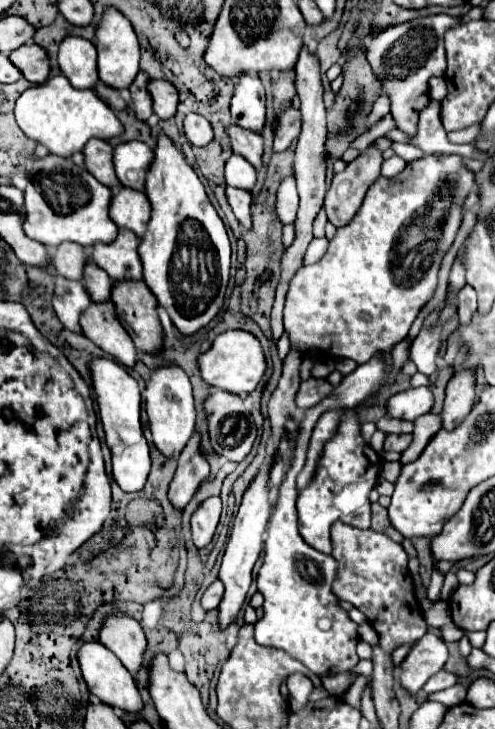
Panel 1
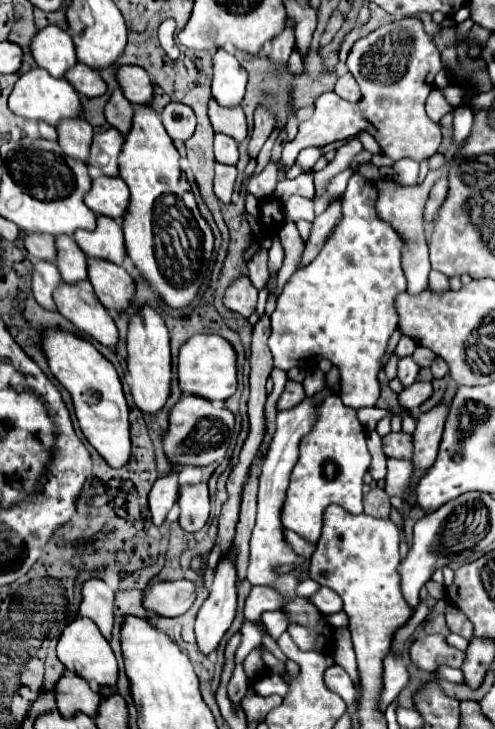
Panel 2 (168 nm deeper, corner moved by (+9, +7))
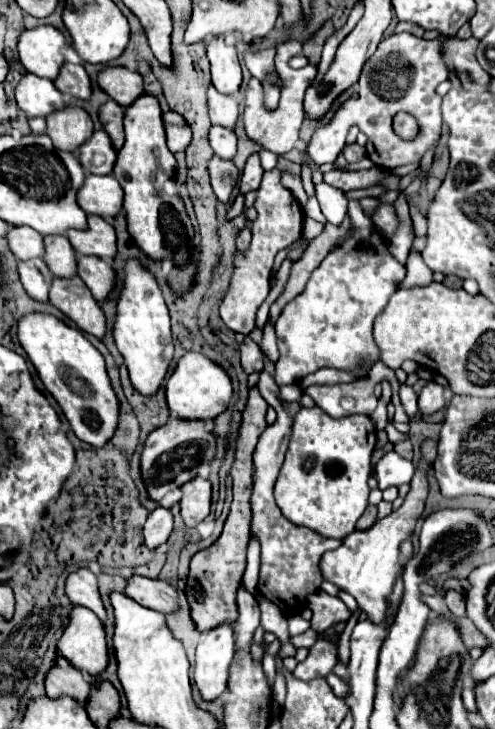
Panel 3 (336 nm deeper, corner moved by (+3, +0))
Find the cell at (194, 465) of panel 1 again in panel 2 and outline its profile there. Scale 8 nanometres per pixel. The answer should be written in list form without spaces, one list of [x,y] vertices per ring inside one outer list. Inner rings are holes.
[[[172,469],[168,475],[156,479],[150,497],[148,497],[148,505],[150,505],[150,513],[152,513],[152,521],[154,525],[162,525],[168,511],[172,509],[172,505],[178,499],[178,471]]]

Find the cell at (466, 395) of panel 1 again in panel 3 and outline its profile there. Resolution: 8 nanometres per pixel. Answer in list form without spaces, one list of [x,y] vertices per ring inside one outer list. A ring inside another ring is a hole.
[[[426,440],[422,446],[422,456],[424,464],[416,470],[412,482],[410,482],[410,492],[404,500],[404,504],[394,510],[390,516],[384,520],[378,520],[372,528],[368,530],[354,530],[342,540],[342,546],[326,552],[322,558],[322,574],[326,580],[334,582],[338,588],[348,590],[356,600],[358,606],[368,614],[372,622],[384,620],[386,616],[386,596],[392,592],[396,574],[400,570],[400,542],[408,540],[414,532],[416,520],[420,518],[424,510],[424,502],[428,496],[428,482],[426,482],[426,462],[434,462],[436,458],[436,442]]]

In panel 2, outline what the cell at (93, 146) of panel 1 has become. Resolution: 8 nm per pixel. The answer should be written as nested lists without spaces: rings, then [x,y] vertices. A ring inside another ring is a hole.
[[[72,119],[72,121],[62,121],[58,131],[58,145],[62,151],[78,161],[88,163],[88,149],[92,145],[94,131],[86,119]]]

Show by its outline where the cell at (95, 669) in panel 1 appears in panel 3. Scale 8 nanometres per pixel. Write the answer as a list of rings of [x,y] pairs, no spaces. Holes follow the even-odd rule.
[[[72,606],[70,622],[58,640],[58,656],[64,656],[72,666],[86,674],[100,674],[108,666],[108,648],[104,626],[82,606]]]

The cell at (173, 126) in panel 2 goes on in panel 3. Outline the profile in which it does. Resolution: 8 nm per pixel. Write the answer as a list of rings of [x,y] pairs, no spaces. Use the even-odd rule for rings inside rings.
[[[164,112],[162,114],[162,122],[164,122],[164,130],[166,130],[166,144],[170,148],[170,152],[180,152],[190,144],[192,132],[186,126],[186,122],[182,120],[180,114],[176,112]]]

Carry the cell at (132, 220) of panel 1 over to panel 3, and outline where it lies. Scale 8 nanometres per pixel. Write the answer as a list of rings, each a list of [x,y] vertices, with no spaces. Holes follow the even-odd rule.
[[[94,176],[84,178],[78,190],[78,206],[86,214],[96,214],[102,218],[114,218],[122,210],[124,192],[114,176]]]

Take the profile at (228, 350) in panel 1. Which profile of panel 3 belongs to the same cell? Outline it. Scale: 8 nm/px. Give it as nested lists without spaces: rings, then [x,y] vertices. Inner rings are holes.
[[[186,352],[166,380],[166,404],[170,416],[176,416],[180,420],[216,418],[220,412],[226,410],[230,398],[232,398],[232,382],[226,376],[226,372],[198,352]]]

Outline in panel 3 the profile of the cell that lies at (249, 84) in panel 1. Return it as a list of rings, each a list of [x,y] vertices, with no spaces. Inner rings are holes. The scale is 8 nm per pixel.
[[[216,36],[206,44],[206,56],[212,66],[212,84],[218,92],[236,94],[242,82],[242,70],[236,48],[230,46],[224,36]]]

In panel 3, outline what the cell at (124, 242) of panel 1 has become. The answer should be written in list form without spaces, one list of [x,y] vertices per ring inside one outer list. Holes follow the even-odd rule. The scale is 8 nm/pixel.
[[[90,214],[86,230],[70,230],[66,238],[78,254],[90,254],[112,264],[116,256],[116,234],[114,228],[100,216]]]

